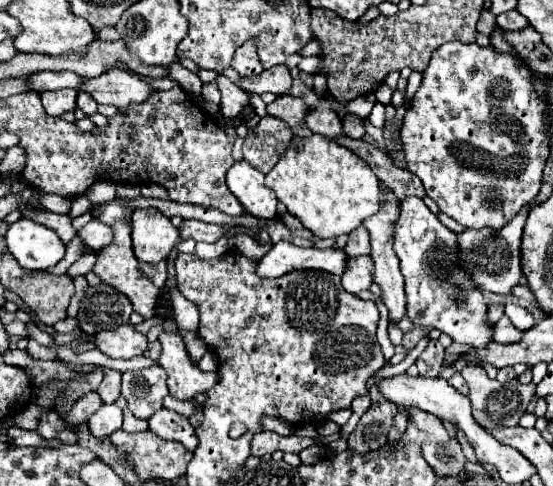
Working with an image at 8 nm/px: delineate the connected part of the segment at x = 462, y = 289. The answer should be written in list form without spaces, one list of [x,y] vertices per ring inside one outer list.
[[[407,197],[399,203],[399,217],[393,223],[395,253],[401,259],[401,271],[405,277],[407,315],[417,325],[429,325],[451,335],[455,343],[471,347],[487,347],[493,337],[493,329],[487,325],[487,305],[481,291],[463,275],[453,271],[457,265],[457,237],[449,231],[437,215],[419,197]]]

